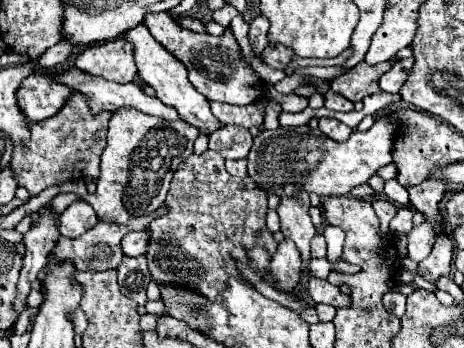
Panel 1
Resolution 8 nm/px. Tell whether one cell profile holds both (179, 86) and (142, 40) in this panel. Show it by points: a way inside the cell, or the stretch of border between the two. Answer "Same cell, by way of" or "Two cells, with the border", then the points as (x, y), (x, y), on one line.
Same cell, by way of (155, 67)

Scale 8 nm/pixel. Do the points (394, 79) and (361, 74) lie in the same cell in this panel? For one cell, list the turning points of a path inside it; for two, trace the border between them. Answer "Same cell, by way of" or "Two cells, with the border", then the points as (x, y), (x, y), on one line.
Two cells, with the border (381, 91), (380, 84), (377, 84), (377, 82), (380, 80), (380, 77), (384, 73), (386, 73), (386, 71), (389, 71), (397, 62)

